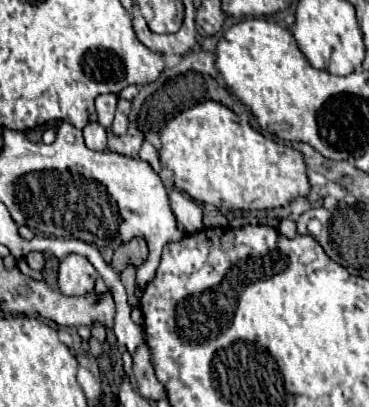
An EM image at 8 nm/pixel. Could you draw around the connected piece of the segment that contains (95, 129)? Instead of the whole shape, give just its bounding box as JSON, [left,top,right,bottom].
[84,123,106,151]

